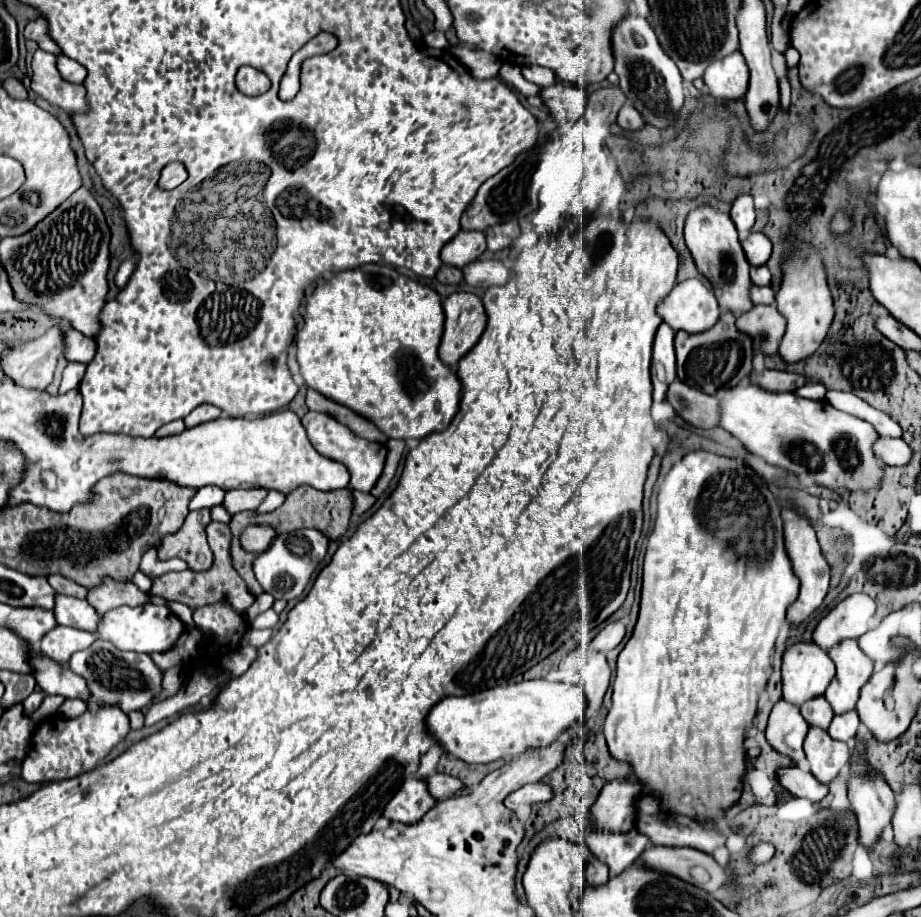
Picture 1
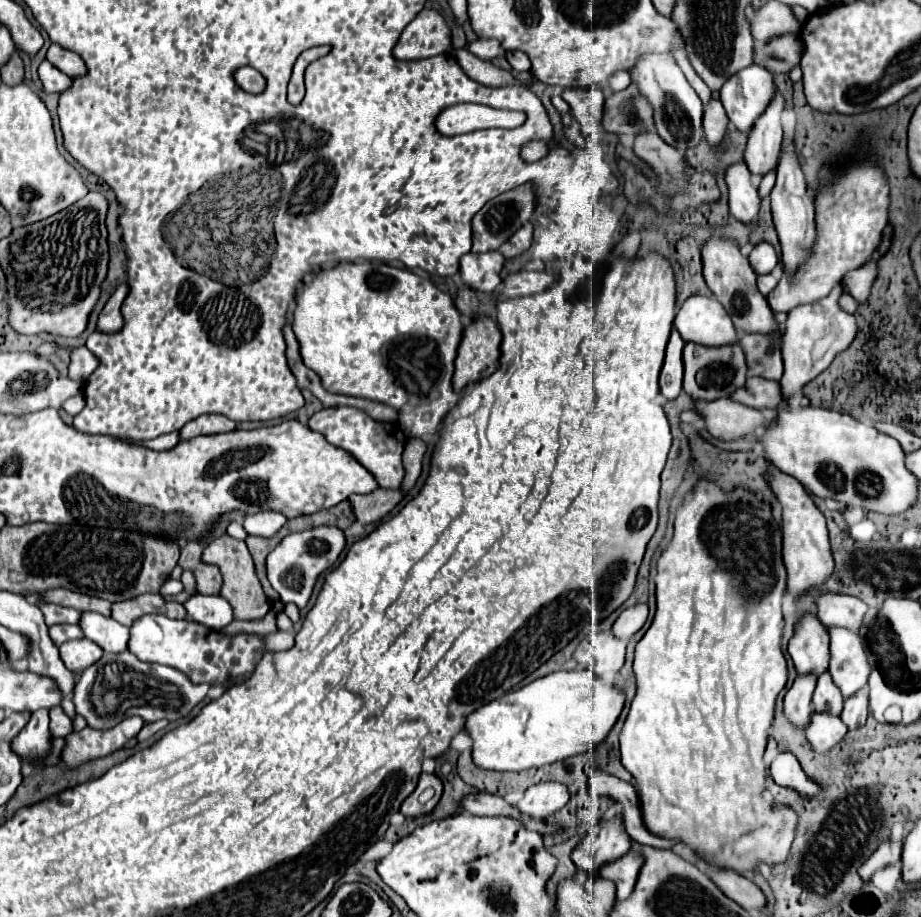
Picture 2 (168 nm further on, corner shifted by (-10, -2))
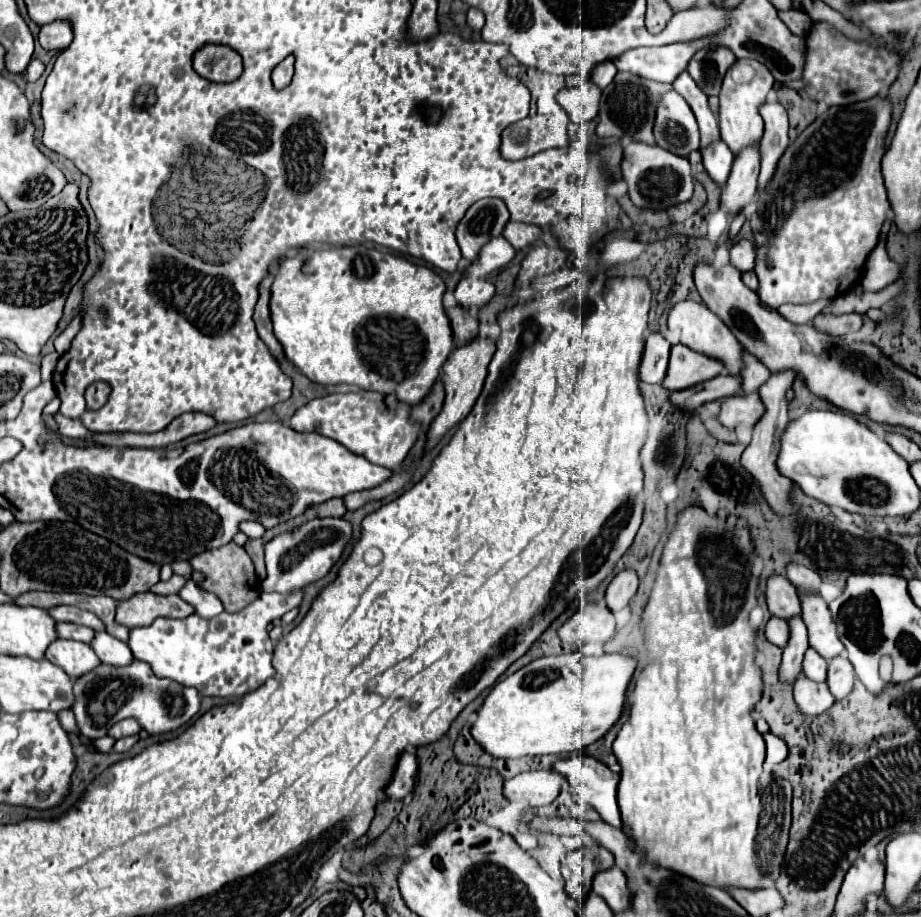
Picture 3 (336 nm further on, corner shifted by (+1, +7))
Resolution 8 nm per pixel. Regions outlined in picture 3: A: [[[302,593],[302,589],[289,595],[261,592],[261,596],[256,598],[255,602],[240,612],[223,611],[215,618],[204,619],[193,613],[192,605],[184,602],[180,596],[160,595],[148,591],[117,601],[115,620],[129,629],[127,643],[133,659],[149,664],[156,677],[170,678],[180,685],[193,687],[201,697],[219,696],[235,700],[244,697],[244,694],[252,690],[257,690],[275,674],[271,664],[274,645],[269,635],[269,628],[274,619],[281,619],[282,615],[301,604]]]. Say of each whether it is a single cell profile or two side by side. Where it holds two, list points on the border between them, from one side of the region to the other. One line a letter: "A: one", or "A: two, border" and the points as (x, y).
A: two, border (193, 613), (180, 618), (157, 616), (147, 625), (135, 625), (129, 629)

